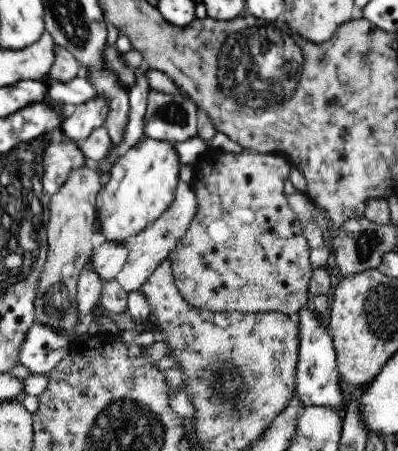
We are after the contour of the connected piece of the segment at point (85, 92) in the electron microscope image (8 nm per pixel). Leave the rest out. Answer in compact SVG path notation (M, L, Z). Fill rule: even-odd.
M49 73L38 80L42 84L46 84L46 88L48 88L48 100L62 101L71 106L86 103L97 93L95 87L82 74L66 81L66 83L53 81Z

